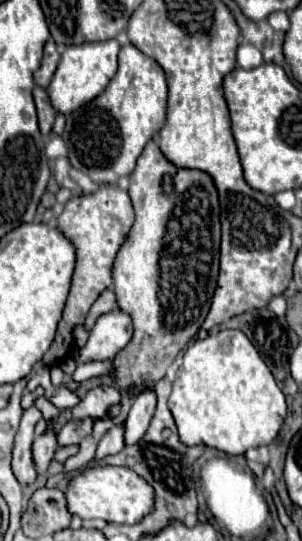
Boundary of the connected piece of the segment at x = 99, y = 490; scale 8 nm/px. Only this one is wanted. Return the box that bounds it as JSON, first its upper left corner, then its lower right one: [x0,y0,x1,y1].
[65,467,155,525]

